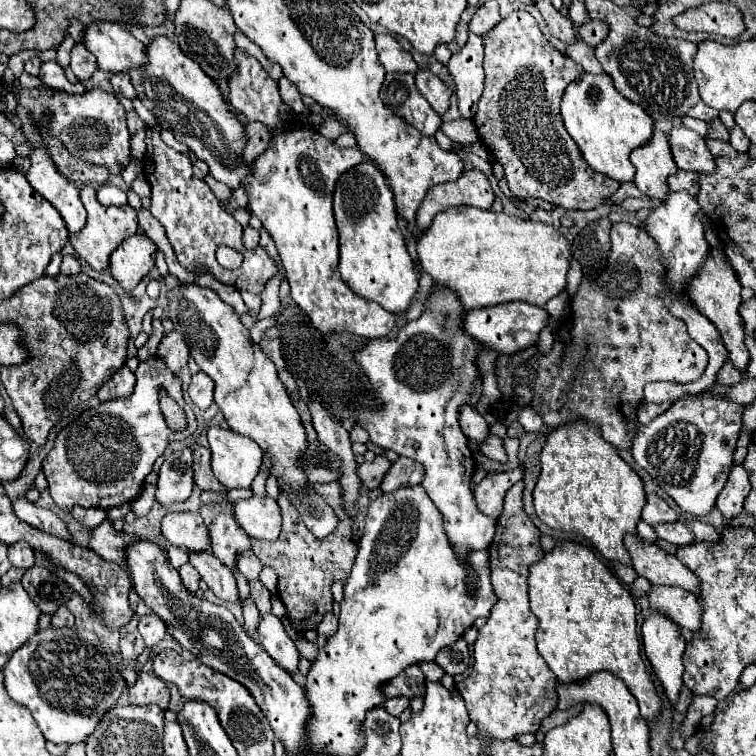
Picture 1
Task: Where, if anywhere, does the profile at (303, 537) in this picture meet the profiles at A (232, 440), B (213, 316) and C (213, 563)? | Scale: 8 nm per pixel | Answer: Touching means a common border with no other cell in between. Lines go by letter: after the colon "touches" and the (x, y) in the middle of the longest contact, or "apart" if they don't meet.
A: apart
B: touches (301, 519)
C: apart

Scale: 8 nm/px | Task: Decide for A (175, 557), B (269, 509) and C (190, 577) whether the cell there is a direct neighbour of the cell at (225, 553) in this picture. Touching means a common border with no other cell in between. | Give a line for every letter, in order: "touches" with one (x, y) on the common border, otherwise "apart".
A: apart
B: touches (241, 528)
C: apart

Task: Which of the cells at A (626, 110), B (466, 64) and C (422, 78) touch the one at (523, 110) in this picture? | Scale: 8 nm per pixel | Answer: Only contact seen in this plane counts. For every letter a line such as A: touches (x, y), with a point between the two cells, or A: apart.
A: touches (575, 141)
B: touches (484, 77)
C: apart

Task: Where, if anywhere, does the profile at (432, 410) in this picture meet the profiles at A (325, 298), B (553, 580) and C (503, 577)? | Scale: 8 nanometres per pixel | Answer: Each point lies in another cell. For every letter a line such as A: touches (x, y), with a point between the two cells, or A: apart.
A: touches (377, 338)
B: apart
C: touches (493, 534)

